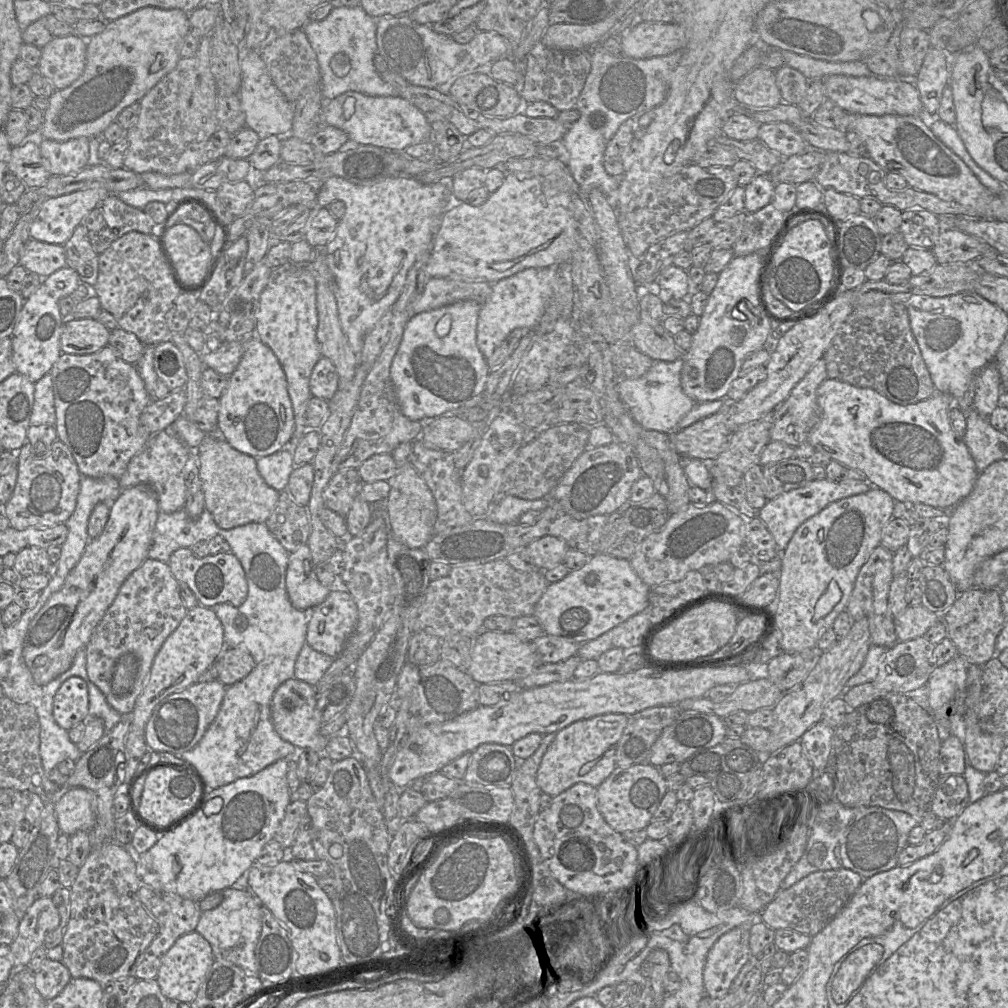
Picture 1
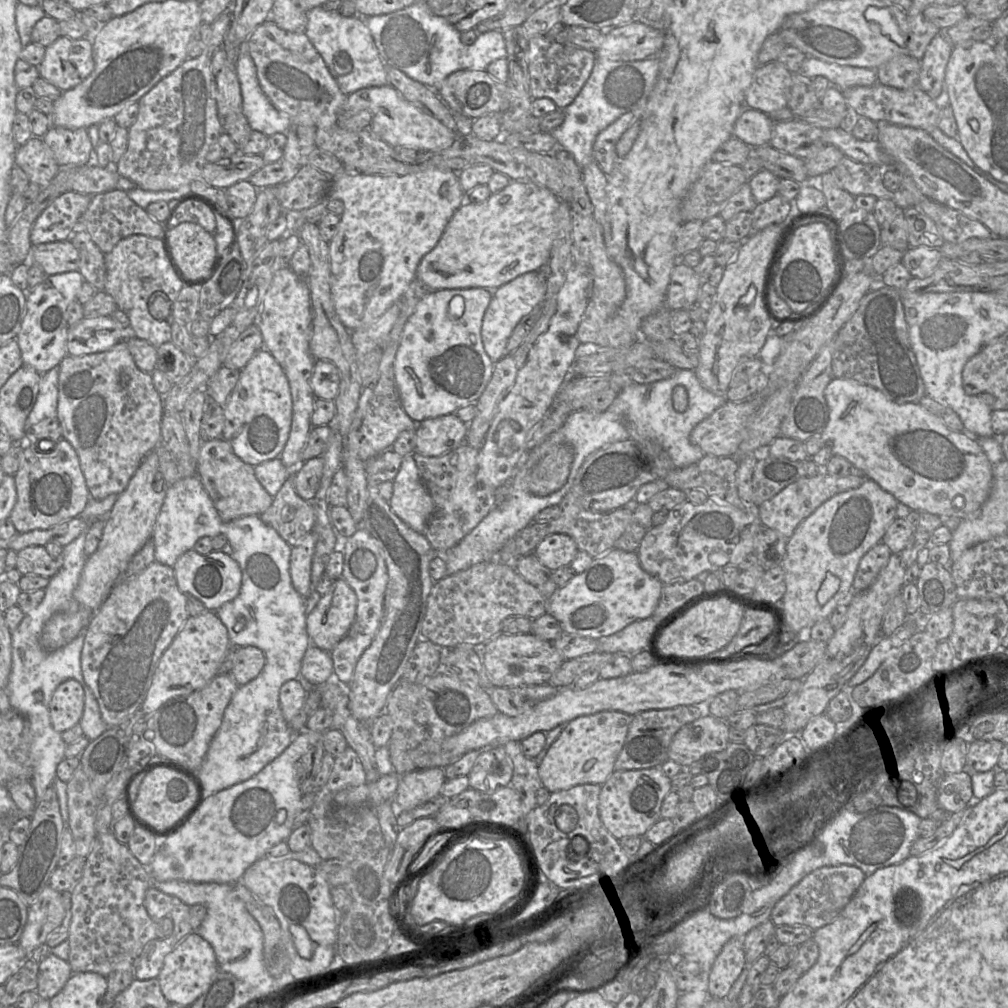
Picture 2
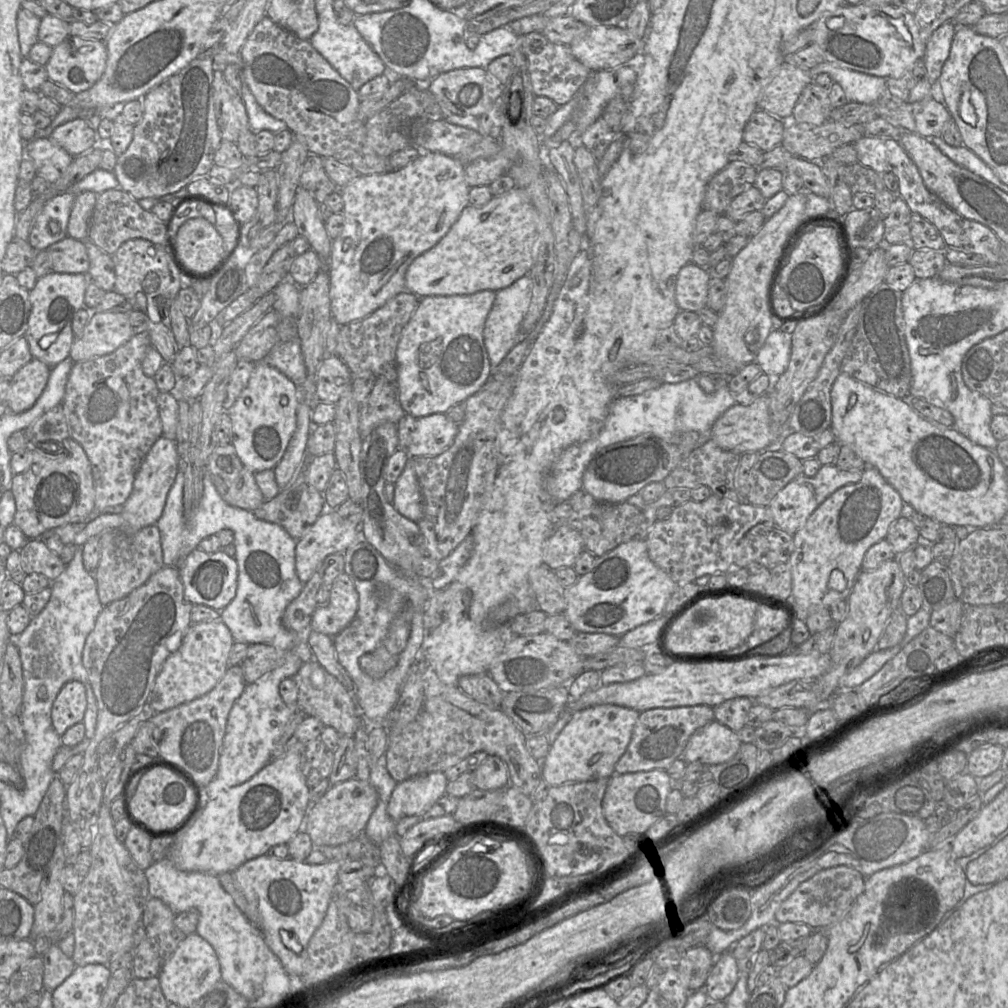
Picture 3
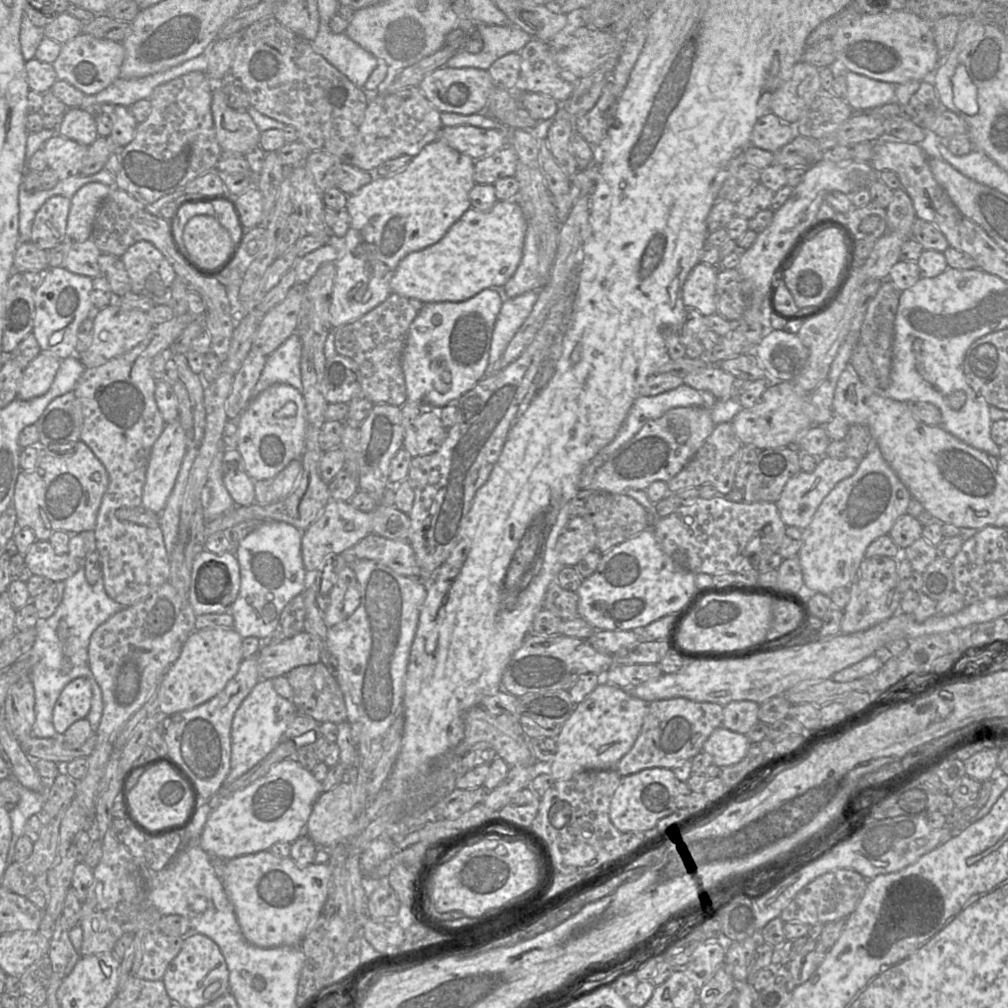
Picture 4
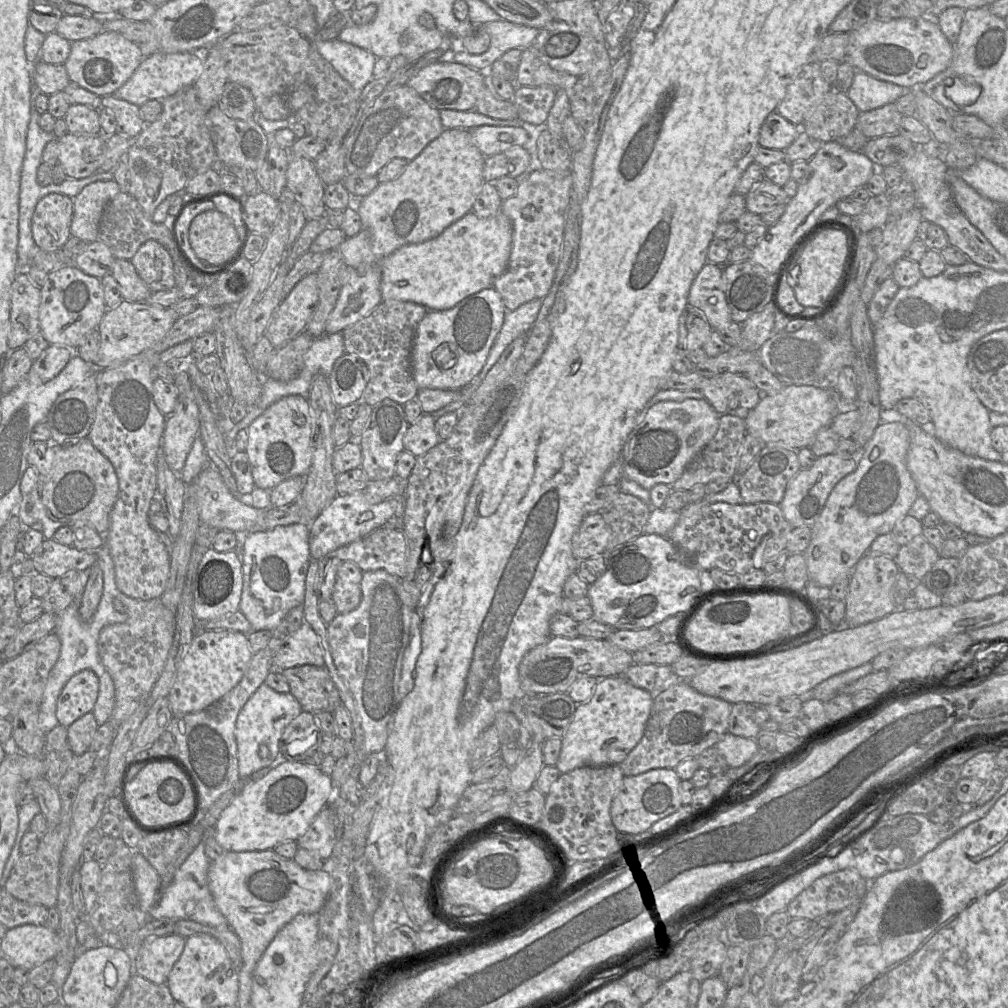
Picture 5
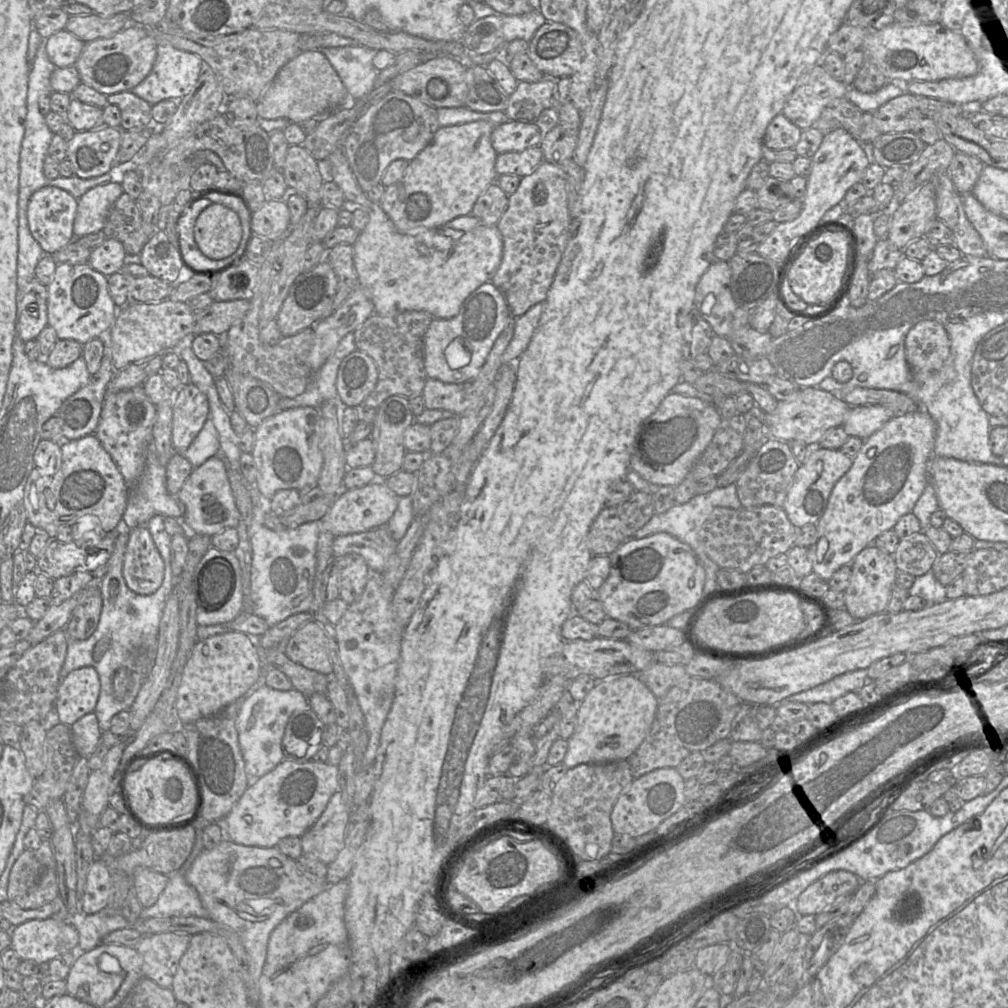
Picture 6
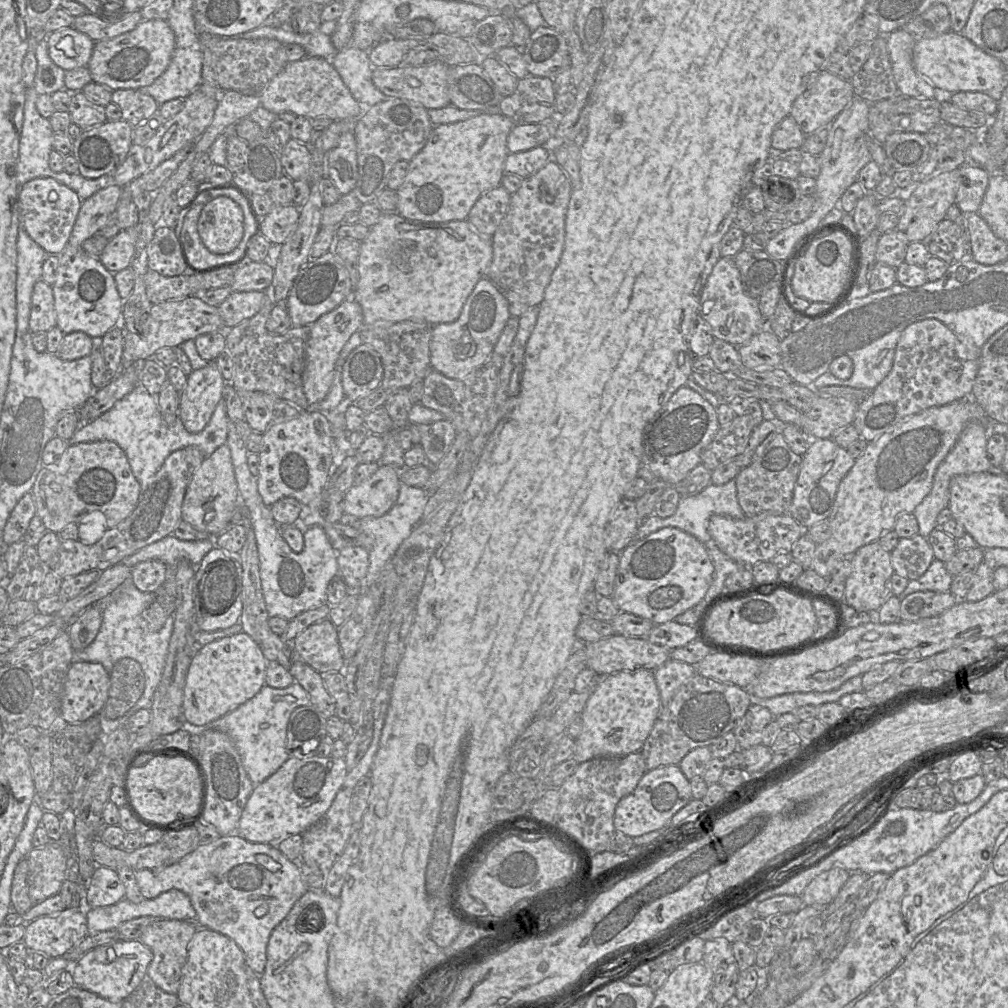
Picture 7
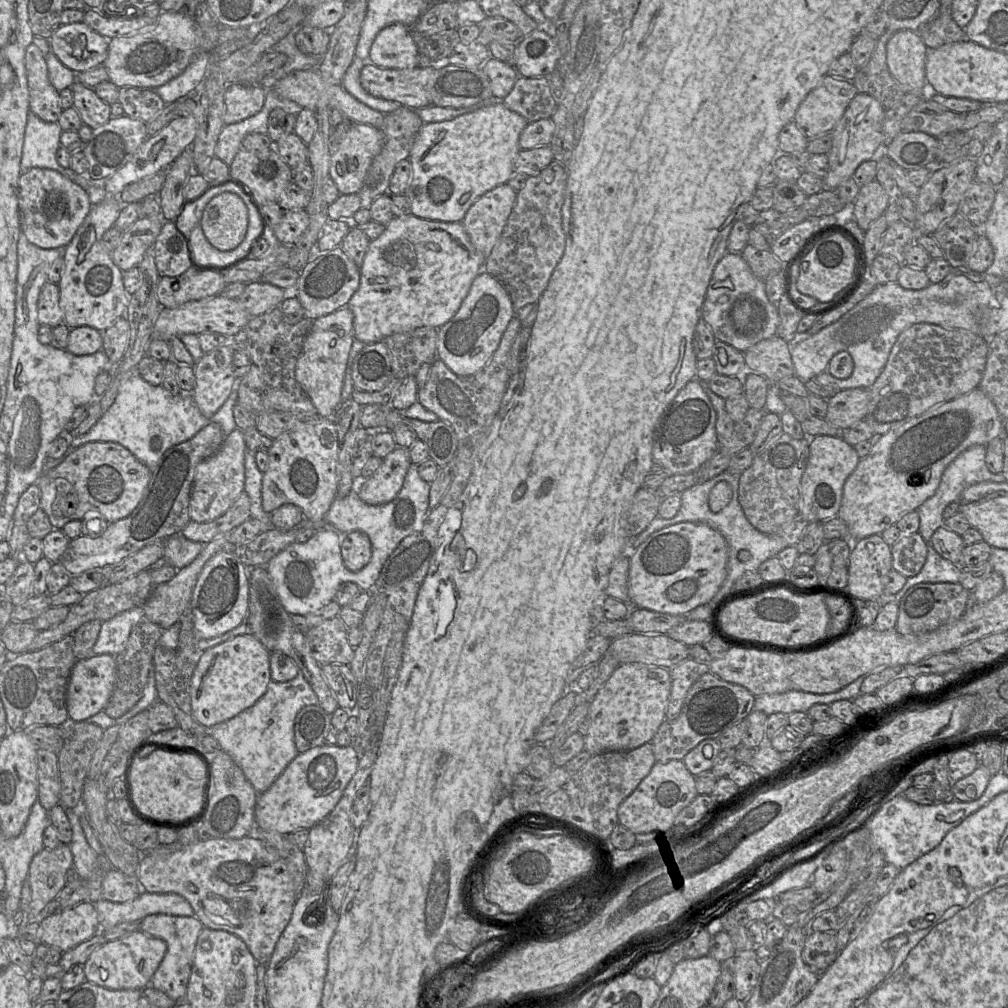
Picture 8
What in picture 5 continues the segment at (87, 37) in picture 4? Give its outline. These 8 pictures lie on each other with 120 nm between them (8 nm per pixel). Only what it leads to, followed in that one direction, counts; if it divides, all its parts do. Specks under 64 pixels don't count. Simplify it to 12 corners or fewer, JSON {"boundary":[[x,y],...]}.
{"boundary":[[113,31],[71,43],[71,82],[113,94],[144,59]]}

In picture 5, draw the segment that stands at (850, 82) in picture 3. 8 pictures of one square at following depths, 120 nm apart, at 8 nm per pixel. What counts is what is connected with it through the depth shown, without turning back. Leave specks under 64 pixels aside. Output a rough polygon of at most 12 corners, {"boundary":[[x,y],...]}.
{"boundary":[[856,71],[846,94],[860,112],[911,89]]}

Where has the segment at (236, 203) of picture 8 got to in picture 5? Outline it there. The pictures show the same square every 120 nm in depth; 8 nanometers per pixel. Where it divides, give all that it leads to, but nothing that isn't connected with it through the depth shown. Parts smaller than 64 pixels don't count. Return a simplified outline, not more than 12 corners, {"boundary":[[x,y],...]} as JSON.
{"boundary":[[214,209],[194,218],[189,241],[199,259],[219,266],[241,240]]}

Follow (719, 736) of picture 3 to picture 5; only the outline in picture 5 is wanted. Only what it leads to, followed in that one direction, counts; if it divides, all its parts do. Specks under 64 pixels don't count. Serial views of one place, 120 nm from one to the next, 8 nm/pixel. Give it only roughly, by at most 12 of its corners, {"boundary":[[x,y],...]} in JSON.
{"boundary":[[727,732],[716,744],[729,768],[748,762],[756,739]]}

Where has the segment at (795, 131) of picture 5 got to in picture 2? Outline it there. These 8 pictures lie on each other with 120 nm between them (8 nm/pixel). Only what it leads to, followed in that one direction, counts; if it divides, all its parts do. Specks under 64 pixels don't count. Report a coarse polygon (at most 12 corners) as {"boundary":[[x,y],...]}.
{"boundary":[[744,108],[733,136],[751,148],[770,143],[774,121]]}

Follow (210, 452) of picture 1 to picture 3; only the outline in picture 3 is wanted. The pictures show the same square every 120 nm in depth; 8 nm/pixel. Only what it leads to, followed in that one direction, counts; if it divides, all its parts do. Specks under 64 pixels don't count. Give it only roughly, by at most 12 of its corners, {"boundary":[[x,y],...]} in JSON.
{"boundary":[[232,443],[206,472],[221,498],[253,512],[266,501]]}

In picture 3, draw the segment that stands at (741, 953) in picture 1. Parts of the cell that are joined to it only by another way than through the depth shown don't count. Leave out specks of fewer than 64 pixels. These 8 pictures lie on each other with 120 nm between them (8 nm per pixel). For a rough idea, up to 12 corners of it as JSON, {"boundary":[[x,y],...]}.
{"boundary":[[731,951],[715,958],[705,983],[712,1001],[724,1001],[738,981]]}

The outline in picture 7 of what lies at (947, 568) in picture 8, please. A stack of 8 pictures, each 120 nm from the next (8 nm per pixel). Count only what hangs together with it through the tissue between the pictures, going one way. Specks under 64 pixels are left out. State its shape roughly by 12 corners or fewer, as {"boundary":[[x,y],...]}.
{"boundary":[[934,558],[926,572],[896,596],[917,591],[948,592],[953,576]]}

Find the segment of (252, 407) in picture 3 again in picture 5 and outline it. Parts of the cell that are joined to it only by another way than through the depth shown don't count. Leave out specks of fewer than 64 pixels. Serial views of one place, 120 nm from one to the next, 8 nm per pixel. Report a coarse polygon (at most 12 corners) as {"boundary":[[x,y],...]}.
{"boundary":[[288,395],[247,428],[256,487],[307,474],[313,412]]}

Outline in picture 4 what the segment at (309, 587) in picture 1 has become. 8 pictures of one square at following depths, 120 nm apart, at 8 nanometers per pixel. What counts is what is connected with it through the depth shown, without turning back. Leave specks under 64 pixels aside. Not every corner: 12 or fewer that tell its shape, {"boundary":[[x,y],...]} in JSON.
{"boundary":[[330,500],[304,532],[308,574],[372,533],[373,512]]}

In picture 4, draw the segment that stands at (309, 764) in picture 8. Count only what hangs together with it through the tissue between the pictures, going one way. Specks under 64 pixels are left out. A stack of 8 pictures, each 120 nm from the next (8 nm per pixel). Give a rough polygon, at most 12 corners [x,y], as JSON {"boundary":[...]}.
{"boundary":[[295,758],[211,811],[199,846],[230,860],[306,834],[322,783]]}

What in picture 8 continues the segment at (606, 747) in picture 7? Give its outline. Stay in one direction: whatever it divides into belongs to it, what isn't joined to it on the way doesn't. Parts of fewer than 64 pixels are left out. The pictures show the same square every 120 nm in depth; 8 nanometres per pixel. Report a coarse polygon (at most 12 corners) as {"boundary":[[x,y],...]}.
{"boundary":[[619,664],[589,703],[584,750],[651,742],[669,669]]}

